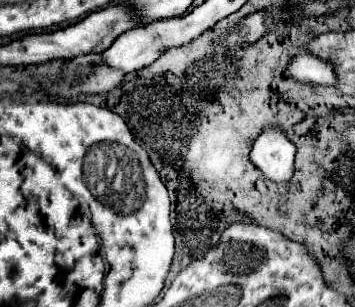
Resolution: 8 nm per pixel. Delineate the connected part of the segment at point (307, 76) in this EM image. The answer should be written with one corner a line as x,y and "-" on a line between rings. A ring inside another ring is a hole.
306,53
296,55
288,65
286,75
300,83
336,85
336,73
332,71
332,65
326,63
324,59
318,59
316,55
306,55

